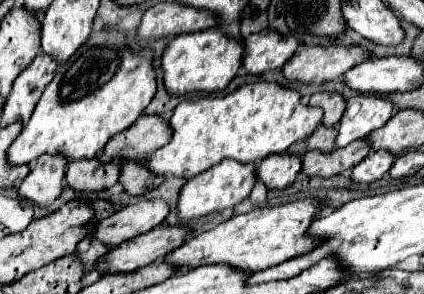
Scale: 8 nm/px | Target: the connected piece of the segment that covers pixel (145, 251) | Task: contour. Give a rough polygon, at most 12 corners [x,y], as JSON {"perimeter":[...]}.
{"perimeter":[[159,225],[101,257],[99,269],[135,271],[181,247],[191,229]]}

